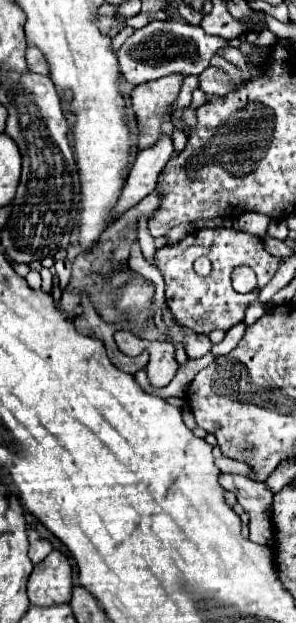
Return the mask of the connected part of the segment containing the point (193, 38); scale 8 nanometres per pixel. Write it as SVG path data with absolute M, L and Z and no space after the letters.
M150 22L148 26L136 30L124 46L116 52L120 74L134 86L158 80L168 74L200 74L204 68L210 66L210 58L226 44L224 38L208 36L200 26L184 24L184 22Z

